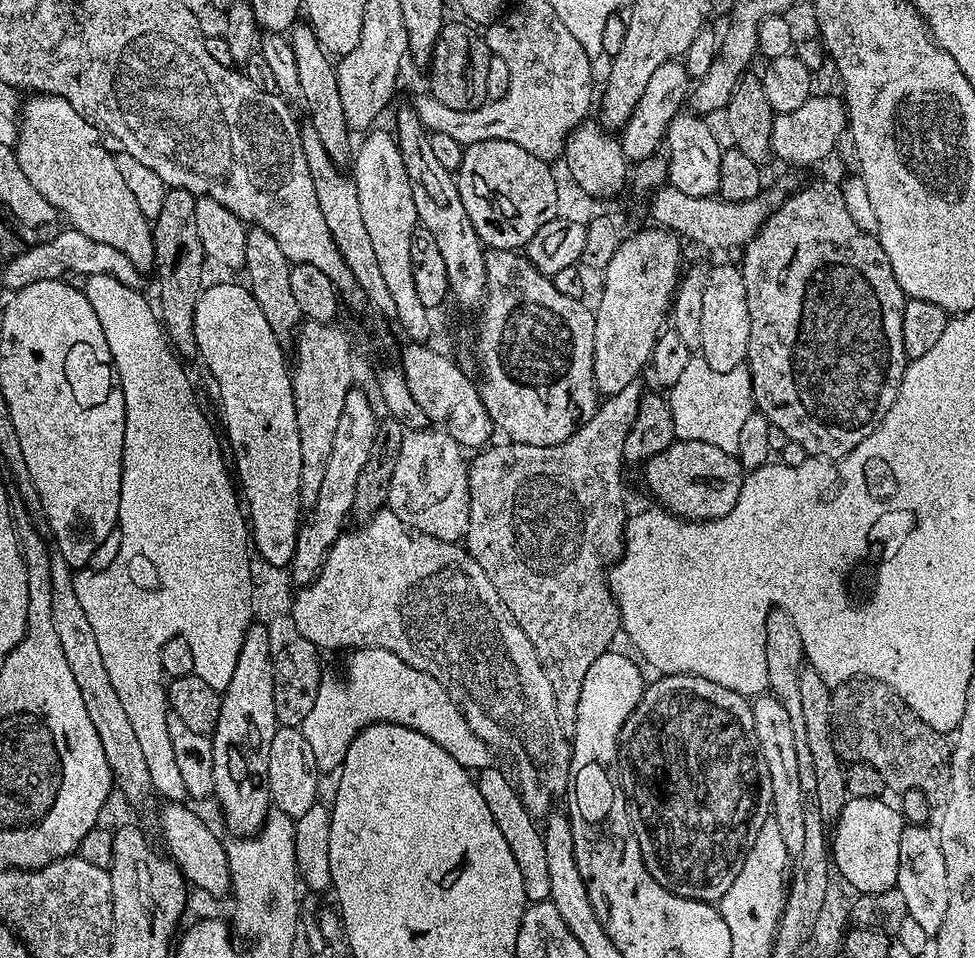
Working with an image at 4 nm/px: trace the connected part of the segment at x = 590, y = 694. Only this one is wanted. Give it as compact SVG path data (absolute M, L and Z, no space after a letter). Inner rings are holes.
M598 668L586 676L582 682L581 697L578 700L578 715L575 730L571 733L570 744L573 752L573 763L587 766L590 762L618 762L612 760L612 748L617 748L620 732L626 718L635 708L635 685L624 679L624 669ZM582 752L582 756L577 756Z

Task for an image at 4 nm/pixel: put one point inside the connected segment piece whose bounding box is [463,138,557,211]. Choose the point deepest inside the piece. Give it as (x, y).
(502, 167)

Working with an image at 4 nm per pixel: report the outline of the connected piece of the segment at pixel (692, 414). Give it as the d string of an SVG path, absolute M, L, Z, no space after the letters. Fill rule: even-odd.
M700 354L690 358L681 377L676 376L668 390L668 405L673 416L677 439L709 442L726 453L732 455L739 453L746 428L736 428L736 420L728 420L728 416L724 416L724 408L732 408L732 404L724 400L724 392L728 392L728 384L736 384L732 376L737 376L740 371L740 368L736 368L726 373L714 372L708 368ZM720 416L724 416L724 420L720 420Z

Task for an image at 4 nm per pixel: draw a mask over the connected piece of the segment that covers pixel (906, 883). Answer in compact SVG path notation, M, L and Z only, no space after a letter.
M907 825L899 843L901 856L899 858L897 887L904 894L909 913L909 919L916 922L919 928L929 936L938 932L936 920L944 920L950 898L946 866L942 858L939 841L930 831L920 827Z

